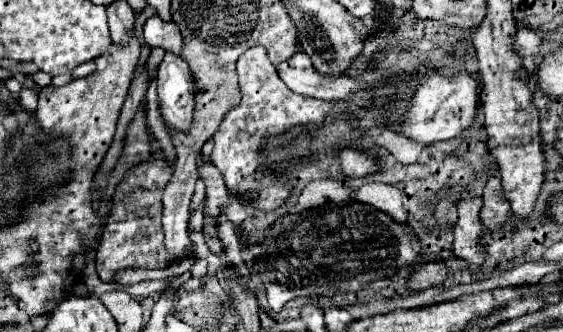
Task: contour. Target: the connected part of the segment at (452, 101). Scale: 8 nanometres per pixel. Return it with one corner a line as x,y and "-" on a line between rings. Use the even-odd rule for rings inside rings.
434,72
432,76
422,76
418,90
410,102
406,120
400,126
400,132
424,146
456,138
468,126
472,126
476,118
478,100
480,98
476,94
476,80
468,72
458,72
454,78
448,78
440,72

